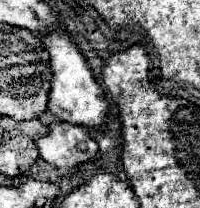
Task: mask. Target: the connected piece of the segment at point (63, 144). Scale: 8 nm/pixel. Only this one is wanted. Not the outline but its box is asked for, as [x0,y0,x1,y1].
[37,121,97,175]

